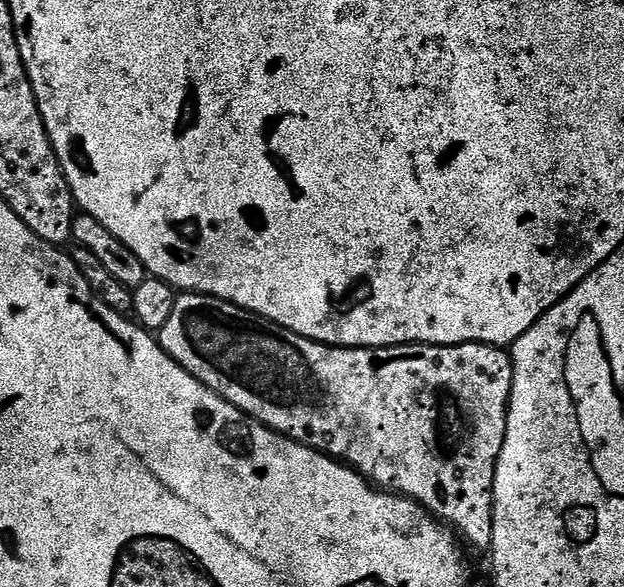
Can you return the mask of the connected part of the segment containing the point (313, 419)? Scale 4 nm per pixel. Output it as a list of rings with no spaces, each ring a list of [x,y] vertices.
[[[183,292],[175,295],[172,314],[168,322],[156,334],[158,345],[165,350],[181,368],[188,370],[204,386],[208,386],[220,398],[232,402],[239,410],[246,413],[256,422],[282,436],[288,436],[297,444],[315,448],[333,460],[349,464],[355,472],[370,481],[375,488],[384,492],[393,492],[414,500],[421,508],[426,509],[436,520],[449,526],[467,545],[474,548],[489,549],[494,533],[494,479],[496,462],[504,446],[506,433],[506,415],[512,394],[514,367],[506,348],[495,348],[492,344],[397,344],[391,348],[335,348],[333,344],[318,344],[315,340],[304,338],[290,332],[279,324],[237,308],[227,300],[218,300],[214,296],[203,296],[201,292]]]

